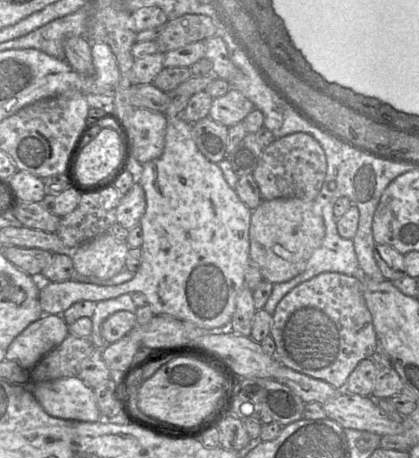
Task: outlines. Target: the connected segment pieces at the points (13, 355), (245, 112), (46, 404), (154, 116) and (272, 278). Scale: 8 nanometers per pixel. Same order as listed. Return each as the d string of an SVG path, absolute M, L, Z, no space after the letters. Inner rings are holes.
M44 314L12 341L7 348L5 359L31 370L68 335L69 326L62 315Z
M231 88L225 95L213 99L209 118L231 127L242 122L254 109L254 104L247 97Z
M79 377L32 383L30 389L44 411L52 417L82 422L103 420L94 390Z
M135 108L129 133L133 143L133 156L139 163L145 164L162 155L169 121L164 113Z
M277 198L264 200L253 210L249 236L251 263L259 267L264 280L277 284L305 270L313 252L323 242L325 225L322 216L314 210L314 200Z

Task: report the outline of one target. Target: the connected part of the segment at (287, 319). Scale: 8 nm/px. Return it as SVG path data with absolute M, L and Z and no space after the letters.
M324 272L302 282L278 303L272 314L270 335L276 343L275 357L297 372L321 379L342 391L350 374L364 359L371 358L378 345L372 315L363 295L362 278L335 272Z

